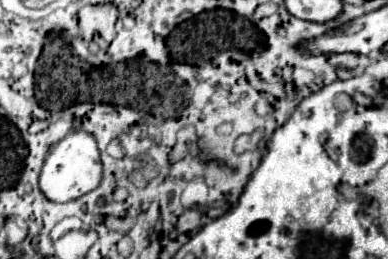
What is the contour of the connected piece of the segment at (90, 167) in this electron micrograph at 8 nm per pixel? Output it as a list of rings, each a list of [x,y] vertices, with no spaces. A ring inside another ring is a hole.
[[[79,131],[79,133],[71,133],[67,137],[63,137],[59,143],[55,143],[51,147],[49,157],[45,159],[45,165],[41,171],[39,187],[49,201],[67,203],[67,201],[83,197],[85,193],[93,191],[95,187],[99,187],[101,179],[103,179],[103,167],[101,167],[97,143],[89,133]]]

